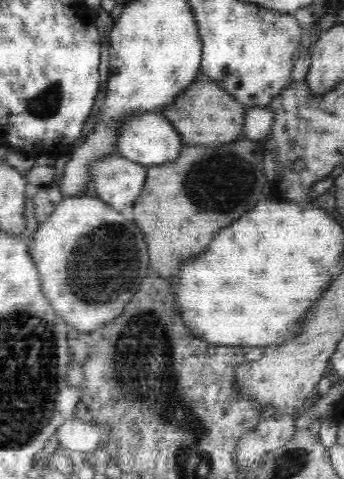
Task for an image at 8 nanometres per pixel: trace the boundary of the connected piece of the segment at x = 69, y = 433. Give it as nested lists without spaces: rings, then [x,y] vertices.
[[[75,417],[56,431],[59,445],[72,452],[92,452],[104,439],[103,431],[94,423]]]

